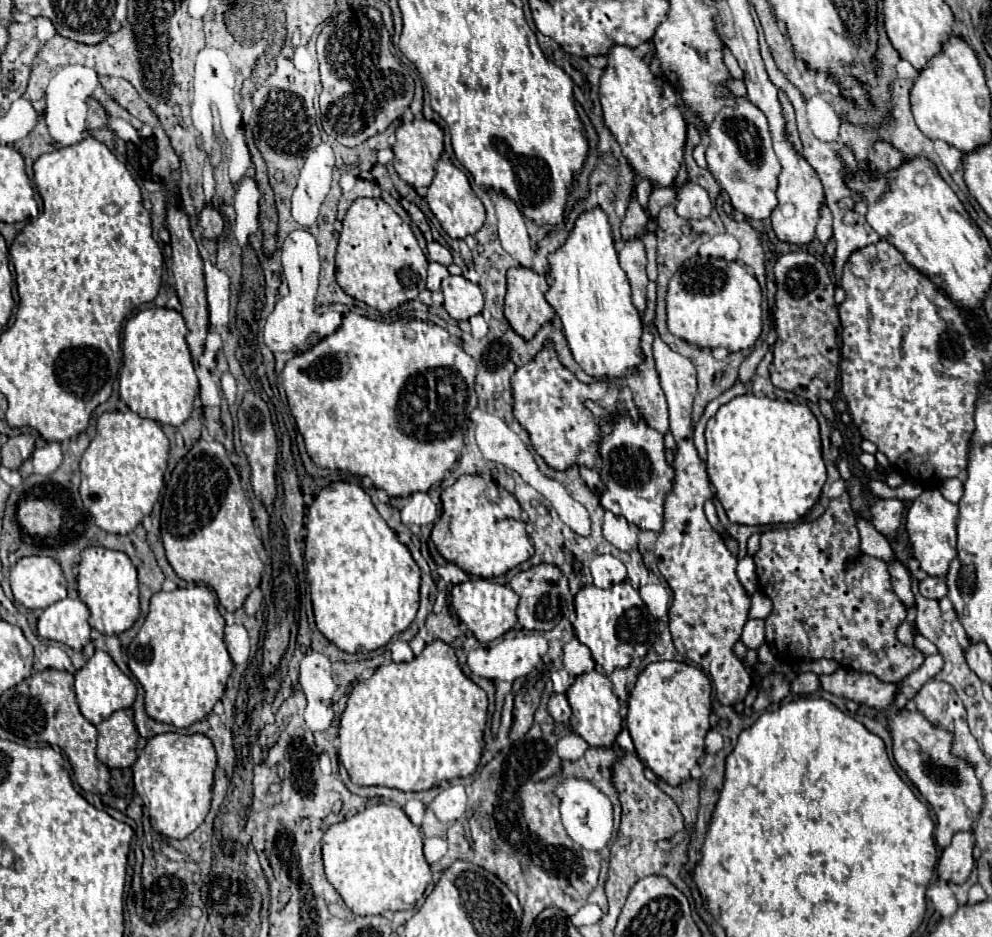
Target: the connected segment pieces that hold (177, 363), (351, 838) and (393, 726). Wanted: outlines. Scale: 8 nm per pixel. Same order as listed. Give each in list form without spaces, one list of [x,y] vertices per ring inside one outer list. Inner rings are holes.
[[[147,308],[127,320],[119,396],[141,418],[179,426],[191,416],[199,382],[193,370],[189,346],[185,342],[187,332],[183,316],[169,308]]]
[[[377,804],[365,808],[349,820],[333,824],[323,836],[323,866],[327,880],[343,902],[359,916],[373,916],[385,910],[413,910],[431,882],[431,870],[423,856],[423,836],[399,806]]]
[[[435,640],[411,662],[383,664],[369,680],[353,686],[341,716],[339,760],[347,768],[349,778],[359,786],[389,786],[403,792],[423,792],[445,780],[471,776],[477,770],[483,752],[485,722],[485,690],[461,672],[453,648]]]

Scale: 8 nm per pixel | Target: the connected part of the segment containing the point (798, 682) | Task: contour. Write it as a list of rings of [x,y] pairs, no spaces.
[[[804,672],[797,675],[791,684],[791,691],[798,695],[810,695],[820,688],[819,677],[813,672]]]

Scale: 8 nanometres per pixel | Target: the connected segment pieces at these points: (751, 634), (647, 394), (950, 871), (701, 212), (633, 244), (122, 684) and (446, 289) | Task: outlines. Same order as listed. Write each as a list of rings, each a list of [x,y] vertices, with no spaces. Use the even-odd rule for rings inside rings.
[[[747,620],[743,634],[741,634],[741,642],[745,644],[745,648],[757,650],[763,642],[765,642],[765,622],[763,620]]]
[[[645,326],[645,334],[641,336],[641,350],[647,354],[647,358],[643,364],[637,366],[633,374],[627,376],[625,384],[629,386],[633,394],[633,402],[643,414],[647,426],[655,428],[661,434],[667,434],[669,432],[667,400],[659,386],[659,374],[655,370],[655,362],[651,356],[651,332],[647,332],[647,326]]]
[[[957,832],[953,836],[951,846],[947,846],[941,854],[941,860],[937,864],[937,876],[939,880],[953,882],[953,884],[963,884],[975,862],[973,862],[973,834],[971,832]]]
[[[689,182],[679,190],[675,208],[683,218],[707,218],[711,214],[711,200],[703,188]]]
[[[629,240],[619,248],[619,262],[621,268],[627,274],[627,280],[631,284],[631,298],[635,308],[639,310],[639,316],[645,316],[647,310],[647,274],[645,274],[645,246],[643,240]]]
[[[95,650],[95,654],[89,658],[89,662],[81,670],[75,672],[75,692],[77,692],[77,702],[81,708],[81,714],[95,726],[101,724],[103,720],[107,720],[113,712],[131,708],[137,698],[135,684],[117,668],[117,664],[111,660],[111,656],[103,650]]]
[[[449,276],[441,282],[443,288],[443,308],[453,320],[469,320],[475,314],[481,314],[485,300],[477,284],[469,282],[463,276]]]

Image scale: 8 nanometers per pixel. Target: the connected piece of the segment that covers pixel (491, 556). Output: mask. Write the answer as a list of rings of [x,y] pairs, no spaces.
[[[459,476],[453,486],[441,492],[441,502],[443,514],[431,530],[431,540],[447,562],[457,564],[467,574],[495,578],[533,556],[525,522],[519,520],[517,500],[493,482],[485,482],[481,476]]]

